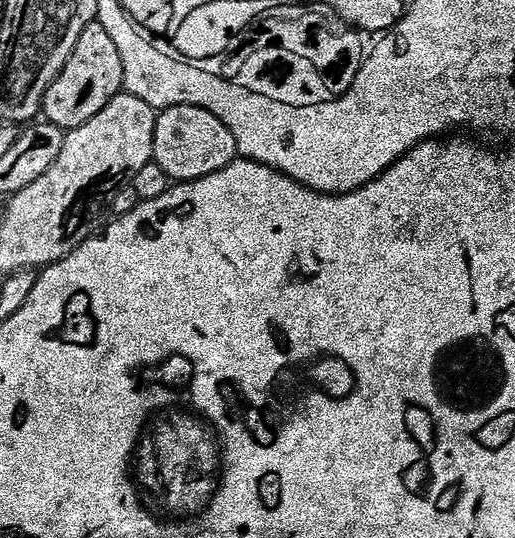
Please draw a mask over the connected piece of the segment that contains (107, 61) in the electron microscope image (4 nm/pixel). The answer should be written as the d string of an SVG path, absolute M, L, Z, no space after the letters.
M95 22L80 34L72 58L52 86L48 86L46 97L42 100L42 112L45 119L57 128L79 128L84 126L84 122L96 118L96 114L100 114L112 98L119 96L123 88L124 62L120 62L120 50L116 50L116 42L112 42L108 30Z

